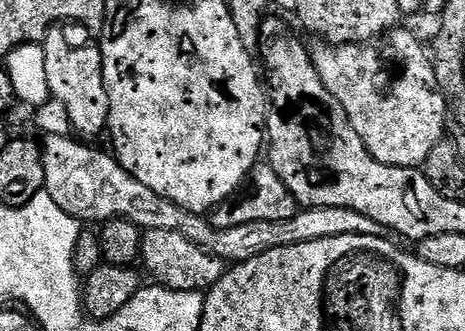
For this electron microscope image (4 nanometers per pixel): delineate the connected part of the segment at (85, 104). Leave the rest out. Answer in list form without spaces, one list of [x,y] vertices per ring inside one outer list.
[[[62,30],[48,31],[42,42],[49,89],[53,98],[65,105],[72,132],[80,140],[95,141],[99,134],[107,131],[109,117],[109,93],[105,89],[103,76],[103,52],[98,46],[74,47],[59,31]]]

